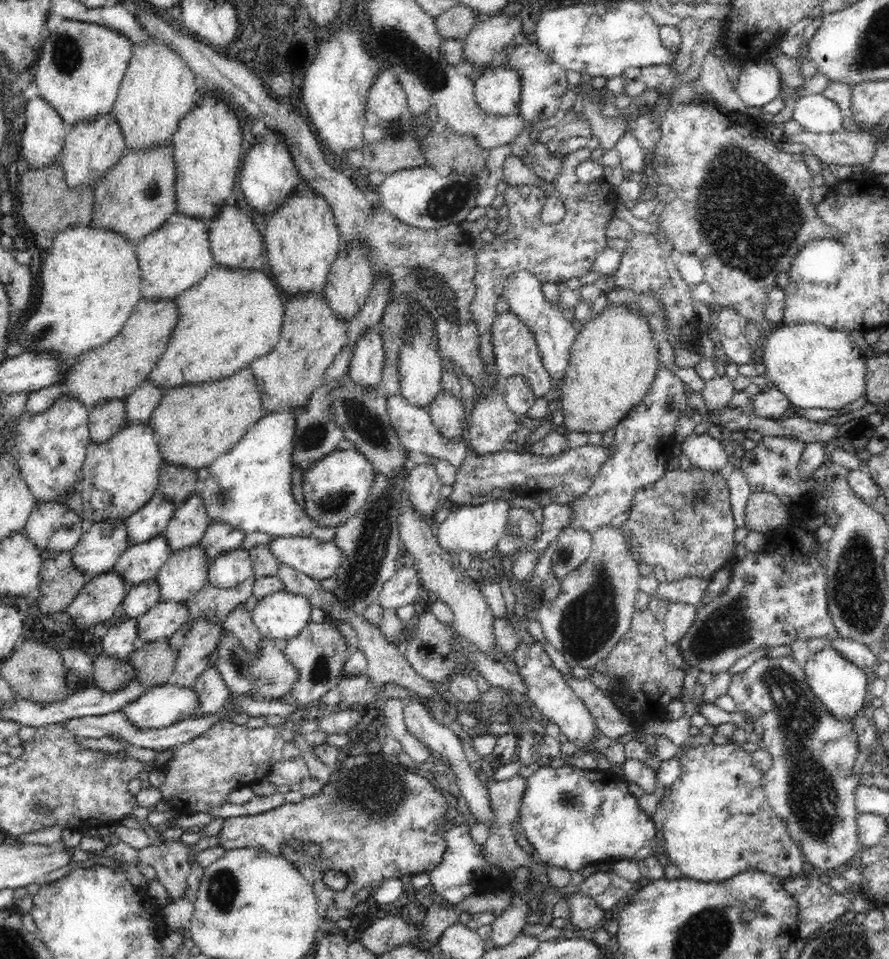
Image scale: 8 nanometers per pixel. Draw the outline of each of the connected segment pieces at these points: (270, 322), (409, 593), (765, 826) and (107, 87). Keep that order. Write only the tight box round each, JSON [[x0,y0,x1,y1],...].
[[147,264,285,390],[377,561,424,609],[662,742,807,882],[34,20,134,125]]

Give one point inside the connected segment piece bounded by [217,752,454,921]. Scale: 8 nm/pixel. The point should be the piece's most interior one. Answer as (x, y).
(374, 819)

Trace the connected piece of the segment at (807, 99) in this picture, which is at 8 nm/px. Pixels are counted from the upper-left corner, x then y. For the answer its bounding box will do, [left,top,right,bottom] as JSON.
[792,93,845,133]

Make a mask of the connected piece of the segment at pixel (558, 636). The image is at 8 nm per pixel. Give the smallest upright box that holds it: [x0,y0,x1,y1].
[524,526,639,668]

